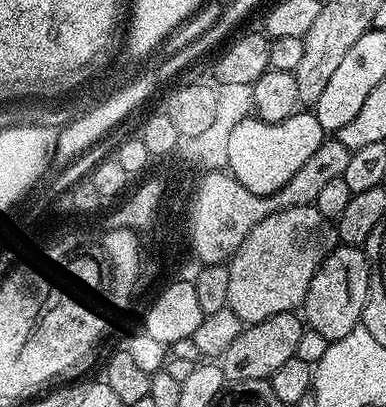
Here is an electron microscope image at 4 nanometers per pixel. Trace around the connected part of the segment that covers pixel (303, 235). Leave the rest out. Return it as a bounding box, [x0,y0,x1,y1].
[228,204,334,323]

